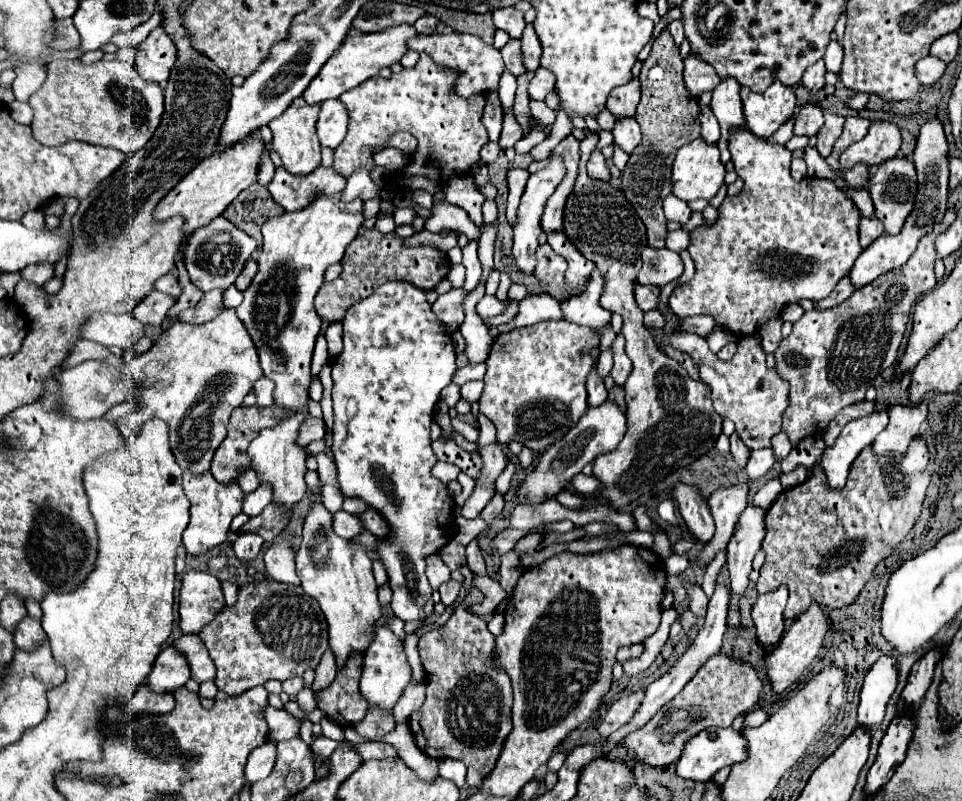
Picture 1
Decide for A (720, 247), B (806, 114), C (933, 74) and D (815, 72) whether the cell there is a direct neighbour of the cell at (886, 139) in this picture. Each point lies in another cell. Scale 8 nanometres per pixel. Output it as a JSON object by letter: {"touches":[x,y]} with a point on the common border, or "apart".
{"A":{"touches":[850,146]},"B":"apart","C":"apart","D":"apart"}

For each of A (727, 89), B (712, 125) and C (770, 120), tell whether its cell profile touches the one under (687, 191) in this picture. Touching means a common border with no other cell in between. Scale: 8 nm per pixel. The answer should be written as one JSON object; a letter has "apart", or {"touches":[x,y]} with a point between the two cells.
{"A":{"touches":[719,154]},"B":{"touches":[707,141]},"C":"apart"}

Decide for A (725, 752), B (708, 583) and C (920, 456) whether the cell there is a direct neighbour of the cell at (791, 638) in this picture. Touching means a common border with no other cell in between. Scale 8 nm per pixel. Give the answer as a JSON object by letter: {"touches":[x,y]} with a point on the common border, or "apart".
{"A":"apart","B":"apart","C":{"touches":[808,607]}}

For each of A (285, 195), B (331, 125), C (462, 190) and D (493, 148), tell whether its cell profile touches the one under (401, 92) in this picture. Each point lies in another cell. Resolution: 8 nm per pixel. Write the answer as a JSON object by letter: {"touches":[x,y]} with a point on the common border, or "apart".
{"A":{"touches":[338,173]},"B":{"touches":[348,122]},"C":{"touches":[455,177]},"D":{"touches":[480,150]}}

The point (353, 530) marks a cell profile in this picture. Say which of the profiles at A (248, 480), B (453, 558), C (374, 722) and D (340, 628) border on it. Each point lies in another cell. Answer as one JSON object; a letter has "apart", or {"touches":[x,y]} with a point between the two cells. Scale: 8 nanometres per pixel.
{"A":"apart","B":"apart","C":"apart","D":{"touches":[336,532]}}

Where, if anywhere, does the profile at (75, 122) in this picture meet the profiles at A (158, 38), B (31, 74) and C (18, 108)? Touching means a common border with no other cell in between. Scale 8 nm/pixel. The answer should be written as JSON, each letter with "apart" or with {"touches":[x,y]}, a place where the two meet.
{"A":{"touches":[142,76]},"B":{"touches":[40,86]},"C":{"touches":[32,112]}}

